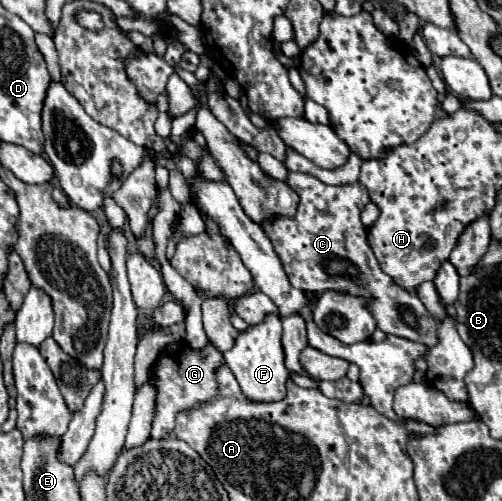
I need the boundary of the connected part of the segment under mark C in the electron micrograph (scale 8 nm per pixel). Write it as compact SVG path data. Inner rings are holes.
M288 173L286 183L300 195L298 213L294 217L280 215L280 217L272 217L272 219L264 219L262 229L268 235L268 239L272 241L274 251L280 257L282 267L290 279L290 285L300 291L312 291L316 295L320 295L328 289L352 291L352 295L368 295L368 297L376 299L376 303L372 303L372 313L376 315L378 329L382 329L386 335L396 335L396 337L404 337L404 339L410 339L416 343L424 343L426 347L434 347L438 343L438 325L440 323L428 313L424 303L414 293L408 293L408 291L396 287L392 283L392 279L388 279L388 275L384 275L380 271L380 265L378 265L372 249L366 243L368 229L360 223L360 211L370 201L368 189L362 183L338 185L338 187L326 185L320 179L316 179L312 175L304 175L304 173Z

